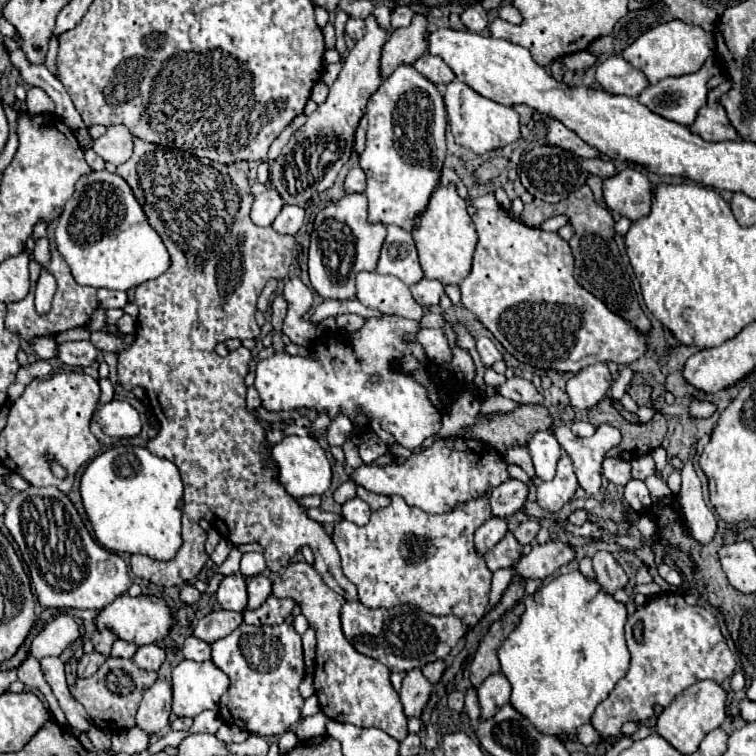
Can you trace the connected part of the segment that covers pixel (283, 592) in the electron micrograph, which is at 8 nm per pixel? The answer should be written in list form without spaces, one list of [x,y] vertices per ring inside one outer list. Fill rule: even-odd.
[[[306,562],[290,564],[274,580],[274,596],[292,598],[306,616],[310,628],[314,628],[316,632],[318,654],[314,670],[314,688],[320,702],[320,710],[328,718],[338,722],[380,728],[394,740],[402,742],[408,736],[408,720],[402,712],[400,698],[390,684],[390,670],[382,662],[354,650],[354,646],[342,634],[340,608],[346,600],[332,588],[328,588],[322,576],[314,570],[314,566]]]

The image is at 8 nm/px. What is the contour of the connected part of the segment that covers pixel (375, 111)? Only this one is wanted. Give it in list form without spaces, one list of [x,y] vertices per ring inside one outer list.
[[[402,64],[398,66],[386,80],[382,80],[380,88],[368,100],[368,134],[366,134],[366,150],[360,154],[360,166],[368,178],[368,220],[382,224],[396,224],[400,228],[412,230],[412,220],[422,214],[426,208],[426,200],[438,186],[438,176],[442,172],[442,162],[446,158],[446,106],[438,88],[422,76],[414,66]]]

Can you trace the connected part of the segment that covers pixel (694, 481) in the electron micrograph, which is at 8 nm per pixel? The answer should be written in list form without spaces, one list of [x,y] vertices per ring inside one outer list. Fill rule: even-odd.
[[[696,444],[690,448],[690,456],[682,468],[682,488],[678,492],[678,500],[690,534],[698,542],[708,544],[716,532],[716,518],[702,498],[700,478],[694,470],[694,456],[696,456]]]

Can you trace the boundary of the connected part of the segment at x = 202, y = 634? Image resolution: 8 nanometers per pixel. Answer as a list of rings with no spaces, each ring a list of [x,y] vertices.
[[[218,610],[204,616],[198,626],[194,628],[194,636],[198,640],[204,640],[208,644],[226,638],[242,624],[242,612],[230,612],[230,610]]]

